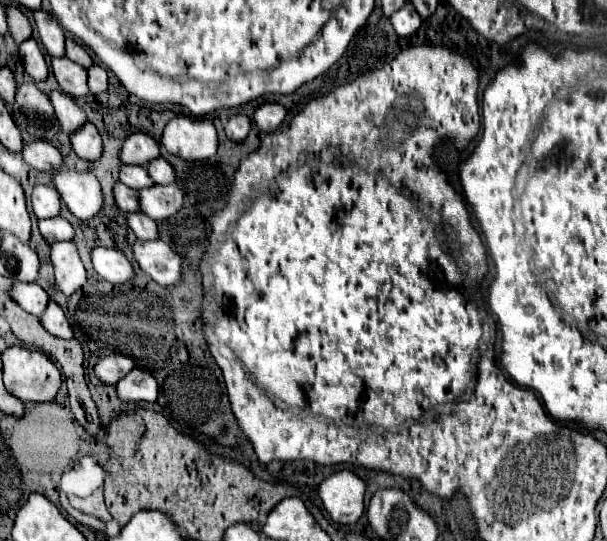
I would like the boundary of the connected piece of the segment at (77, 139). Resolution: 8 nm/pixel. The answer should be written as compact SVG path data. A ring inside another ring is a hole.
M87 122L79 132L71 136L71 146L75 154L83 160L99 160L103 154L103 140L95 124Z

